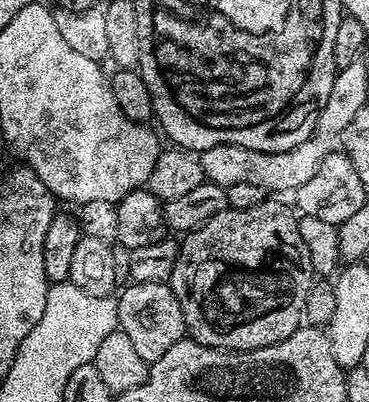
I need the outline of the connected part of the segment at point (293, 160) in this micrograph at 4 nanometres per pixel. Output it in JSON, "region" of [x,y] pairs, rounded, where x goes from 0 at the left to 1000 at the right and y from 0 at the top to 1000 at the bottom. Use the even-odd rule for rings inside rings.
{"region":[[[837,353],[772,378],[713,378],[710,373],[678,373],[667,363],[645,363],[642,358],[593,358],[591,363],[569,363],[558,376],[539,381],[537,396],[553,425],[556,450],[566,458],[615,463],[634,453],[680,453],[694,463],[710,463],[737,483],[759,483],[748,478],[791,483],[805,468],[816,468],[821,458],[840,453],[840,443],[851,443],[851,433],[862,423],[873,378],[864,378],[851,361],[854,356]]]}

